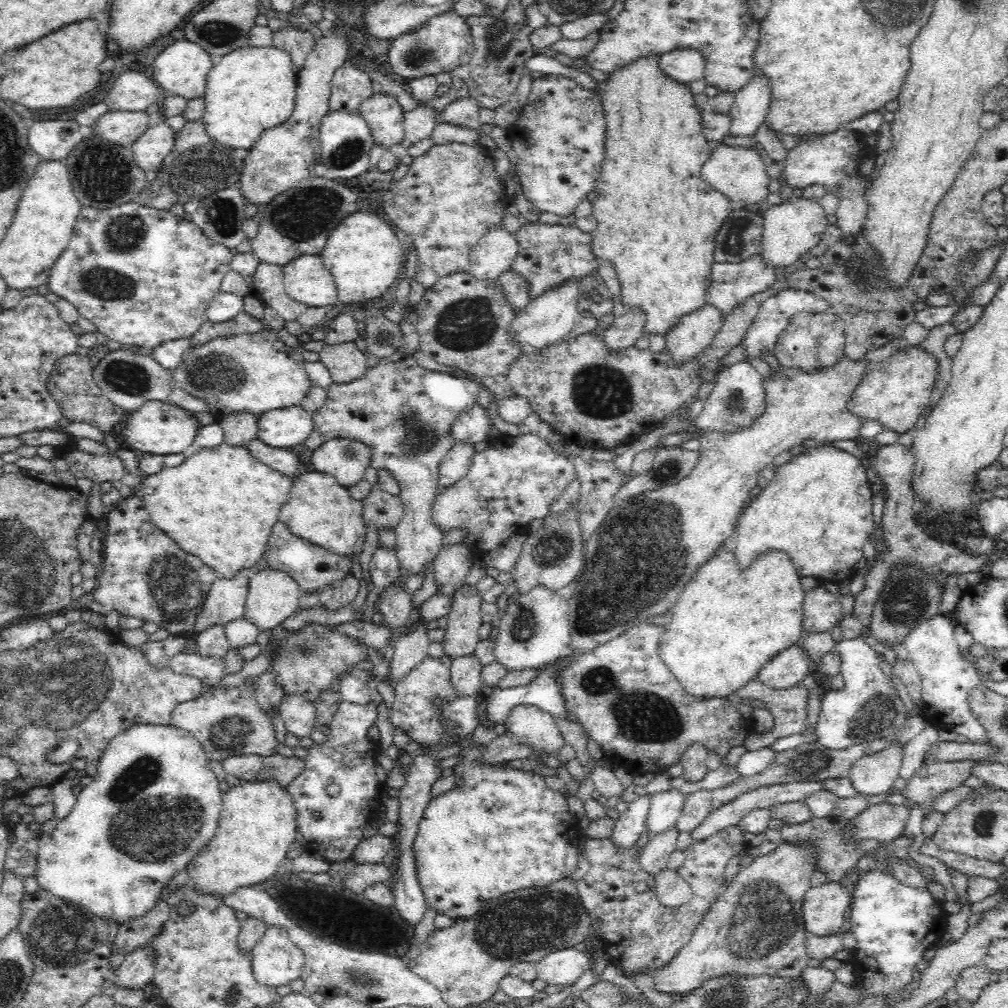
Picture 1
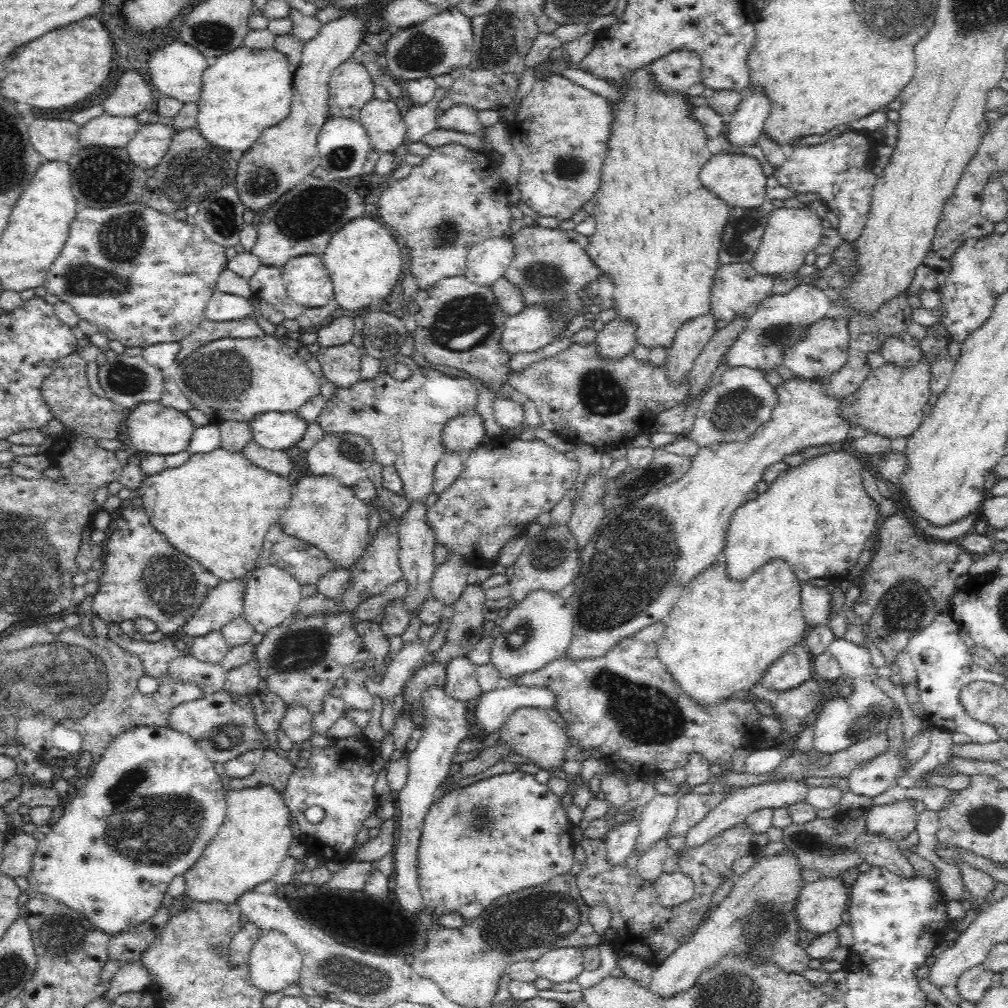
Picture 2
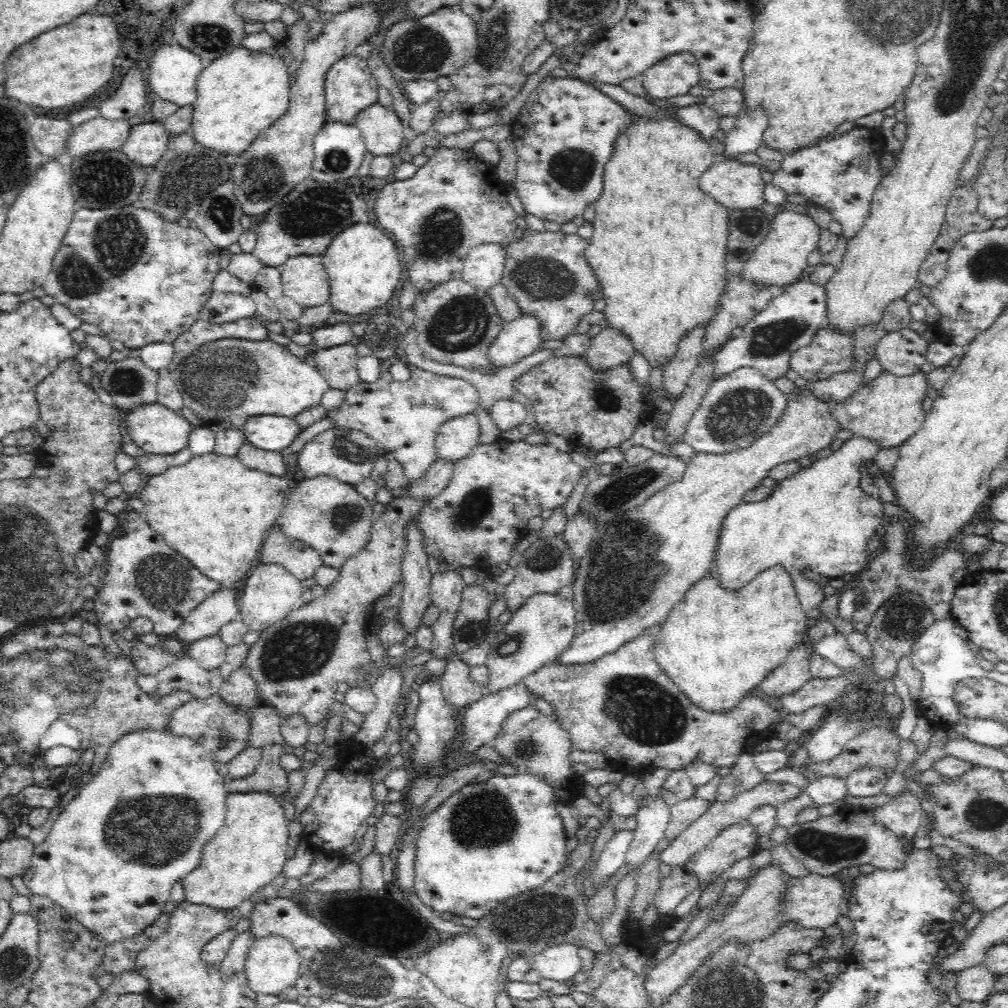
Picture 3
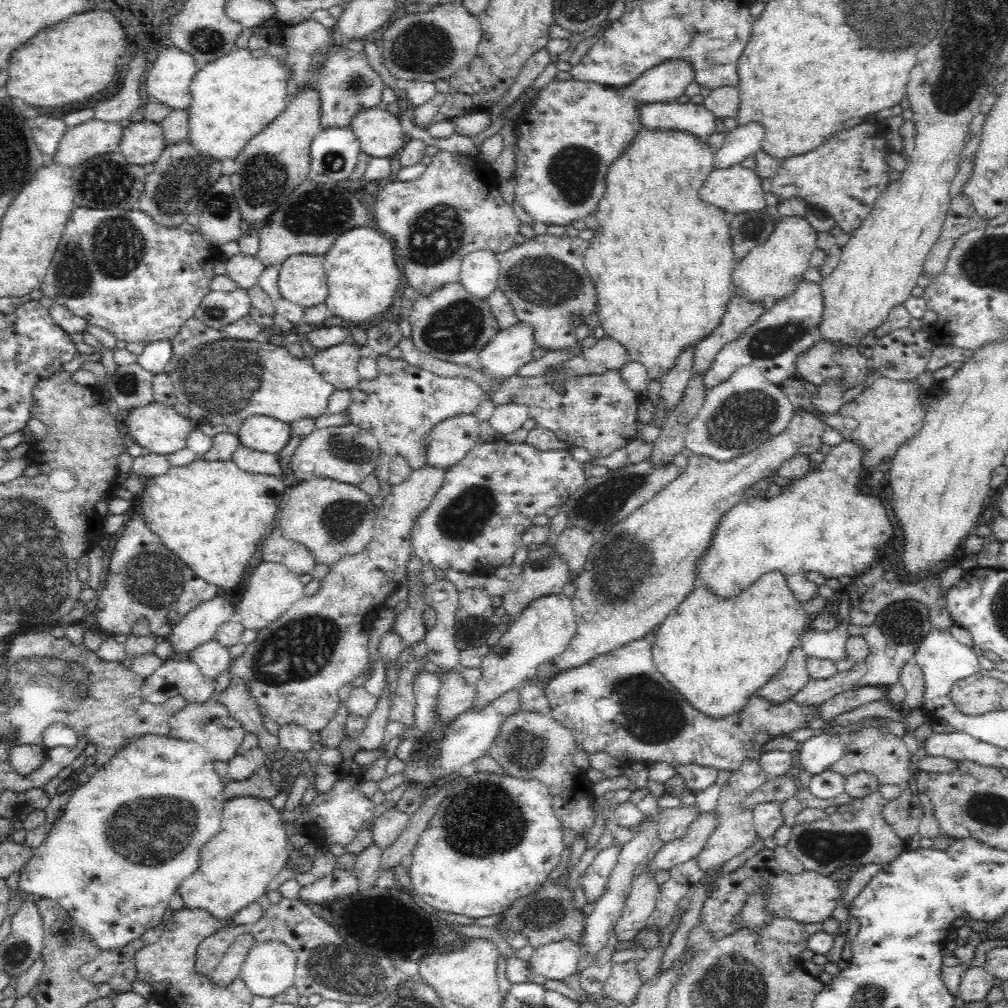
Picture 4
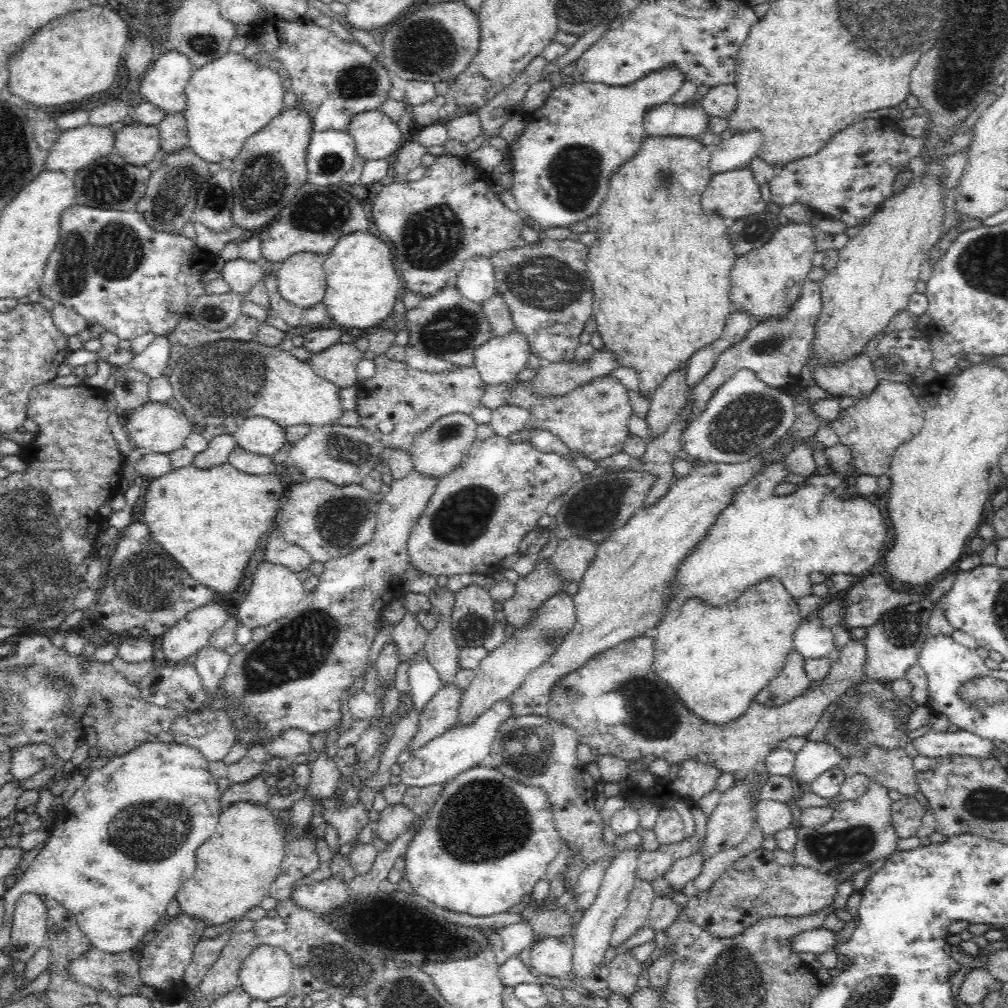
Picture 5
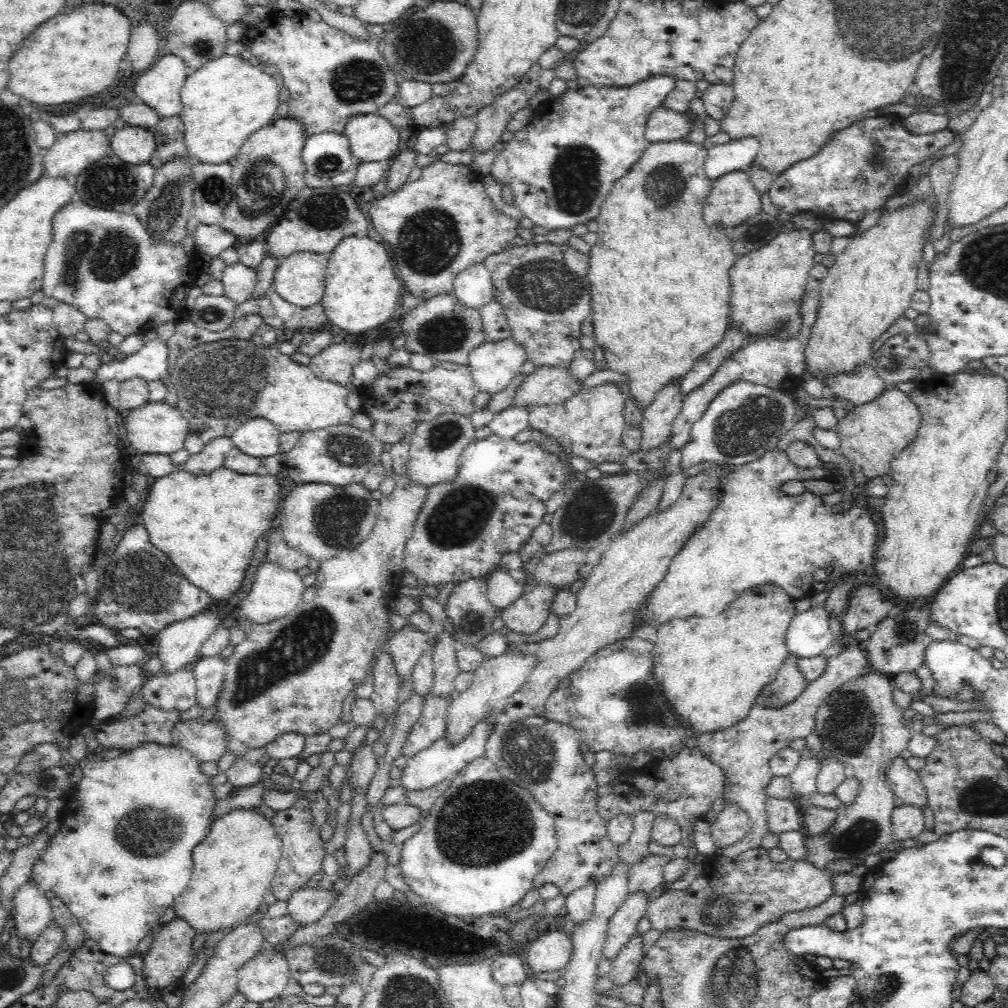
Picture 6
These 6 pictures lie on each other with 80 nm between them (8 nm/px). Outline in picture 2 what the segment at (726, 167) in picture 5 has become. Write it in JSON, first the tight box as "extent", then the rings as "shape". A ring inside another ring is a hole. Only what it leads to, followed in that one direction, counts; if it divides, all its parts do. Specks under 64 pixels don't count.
{"extent":[727,86,770,146],"shape":[[[750,86],[742,93],[740,105],[737,110],[734,111],[727,121],[730,124],[728,126],[727,140],[734,146],[756,146],[759,142],[760,134],[763,132],[764,124],[768,119],[770,112],[770,101],[768,97],[758,89]]]}

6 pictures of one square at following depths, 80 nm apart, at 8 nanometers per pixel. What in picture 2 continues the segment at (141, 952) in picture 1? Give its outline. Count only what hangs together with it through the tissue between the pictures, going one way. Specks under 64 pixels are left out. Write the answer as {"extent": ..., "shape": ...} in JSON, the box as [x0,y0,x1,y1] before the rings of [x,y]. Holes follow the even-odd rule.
{"extent":[104,959,152,1000],"shape":[[[141,959],[128,960],[128,963],[121,965],[118,972],[111,980],[110,988],[104,994],[105,998],[113,1000],[118,994],[124,992],[147,992],[151,987],[152,978],[147,968],[141,963]]]}

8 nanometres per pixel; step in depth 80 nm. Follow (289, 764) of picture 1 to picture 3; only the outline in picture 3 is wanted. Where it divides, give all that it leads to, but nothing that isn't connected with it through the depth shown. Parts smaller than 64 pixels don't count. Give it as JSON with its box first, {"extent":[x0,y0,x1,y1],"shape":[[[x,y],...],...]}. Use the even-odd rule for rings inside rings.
{"extent":[225,745,288,796],"shape":[[[266,745],[262,748],[260,764],[246,778],[235,778],[225,783],[228,793],[232,792],[262,792],[267,790],[276,796],[286,792],[288,772],[280,765],[283,745]]]}

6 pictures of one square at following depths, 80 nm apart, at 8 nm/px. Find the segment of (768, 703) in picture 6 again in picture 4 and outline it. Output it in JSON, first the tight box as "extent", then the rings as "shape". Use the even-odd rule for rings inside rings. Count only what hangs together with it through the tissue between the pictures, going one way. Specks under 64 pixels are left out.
{"extent":[756,644,810,703],"shape":[[[800,644],[792,648],[790,656],[781,670],[770,678],[764,687],[758,688],[756,694],[772,702],[783,703],[800,692],[810,680],[807,672],[807,654]]]}

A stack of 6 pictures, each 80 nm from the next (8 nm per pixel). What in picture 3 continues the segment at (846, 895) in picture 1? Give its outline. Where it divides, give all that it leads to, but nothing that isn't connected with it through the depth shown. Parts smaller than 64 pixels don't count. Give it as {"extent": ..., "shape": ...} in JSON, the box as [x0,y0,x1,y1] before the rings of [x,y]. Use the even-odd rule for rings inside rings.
{"extent":[783,873,844,930],"shape":[[[810,873],[803,878],[789,880],[789,889],[783,902],[783,918],[795,921],[800,926],[809,929],[824,930],[836,924],[840,915],[840,904],[844,902],[844,885],[834,877],[820,876]]]}

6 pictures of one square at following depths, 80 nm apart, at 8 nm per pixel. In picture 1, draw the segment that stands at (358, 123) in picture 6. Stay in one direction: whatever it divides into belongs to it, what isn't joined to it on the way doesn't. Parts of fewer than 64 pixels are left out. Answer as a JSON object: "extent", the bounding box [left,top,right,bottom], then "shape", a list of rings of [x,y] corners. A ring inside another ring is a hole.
{"extent":[358,93,404,148],"shape":[[[374,93],[358,109],[368,123],[376,145],[395,148],[404,139],[404,111],[394,96]]]}

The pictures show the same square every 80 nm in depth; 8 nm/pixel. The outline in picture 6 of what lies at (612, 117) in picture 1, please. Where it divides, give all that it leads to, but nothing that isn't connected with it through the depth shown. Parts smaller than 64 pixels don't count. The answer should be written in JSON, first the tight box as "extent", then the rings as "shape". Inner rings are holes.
{"extent":[588,140,738,419],"shape":[[[674,140],[669,142],[658,142],[658,143],[650,143],[644,150],[644,154],[618,178],[618,180],[615,180],[614,184],[612,184],[612,188],[610,189],[610,193],[608,194],[608,197],[605,199],[604,205],[601,207],[600,213],[597,214],[597,241],[595,244],[591,246],[591,250],[589,252],[589,263],[588,263],[588,278],[590,281],[591,286],[591,314],[590,316],[593,317],[593,325],[594,325],[594,333],[593,337],[596,339],[596,344],[600,345],[602,347],[602,350],[604,351],[605,356],[605,362],[607,362],[607,368],[610,370],[614,370],[614,372],[620,372],[620,374],[626,374],[628,376],[628,382],[625,384],[624,388],[625,390],[628,390],[630,394],[633,396],[634,400],[634,406],[636,406],[636,410],[633,411],[630,419],[638,419],[638,417],[641,415],[642,411],[654,400],[654,397],[656,396],[656,393],[668,382],[672,382],[674,378],[682,378],[684,374],[686,374],[692,366],[694,366],[694,362],[702,354],[706,354],[708,350],[714,348],[715,345],[718,345],[718,342],[722,341],[722,338],[725,336],[726,328],[729,326],[729,300],[730,300],[730,288],[731,288],[731,282],[729,279],[729,270],[731,266],[735,263],[735,260],[738,258],[737,254],[732,250],[731,240],[730,237],[727,235],[727,231],[723,228],[721,224],[706,224],[706,221],[704,220],[704,200],[706,197],[708,197],[708,194],[710,193],[710,190],[712,190],[713,180],[707,177],[704,163],[707,159],[707,149],[700,145],[696,145],[692,142],[687,142],[685,140]]]}

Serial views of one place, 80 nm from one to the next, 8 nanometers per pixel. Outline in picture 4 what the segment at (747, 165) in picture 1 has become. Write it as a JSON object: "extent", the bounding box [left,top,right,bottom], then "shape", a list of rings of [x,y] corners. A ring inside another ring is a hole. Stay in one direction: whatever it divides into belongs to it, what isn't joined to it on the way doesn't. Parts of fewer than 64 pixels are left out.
{"extent":[700,163,767,221],"shape":[[[740,163],[730,168],[712,168],[702,182],[700,198],[722,209],[727,221],[734,214],[761,210],[767,205],[759,173]]]}

